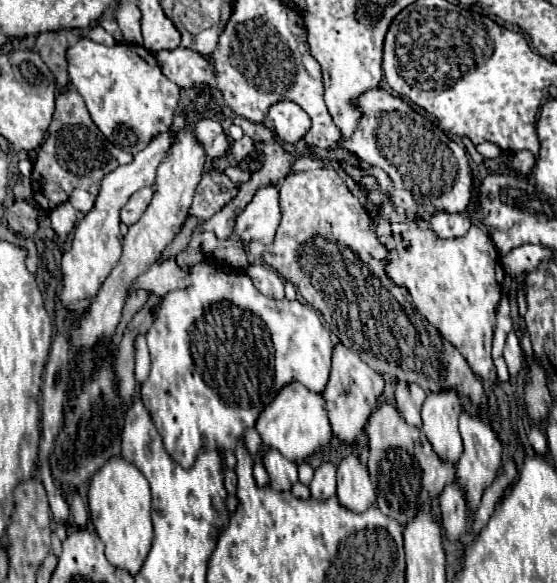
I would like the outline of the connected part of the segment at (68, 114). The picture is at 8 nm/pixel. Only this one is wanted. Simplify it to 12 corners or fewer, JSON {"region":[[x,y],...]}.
{"region":[[78,91],[58,93],[32,171],[52,211],[70,191],[96,195],[132,155],[94,125]]}

